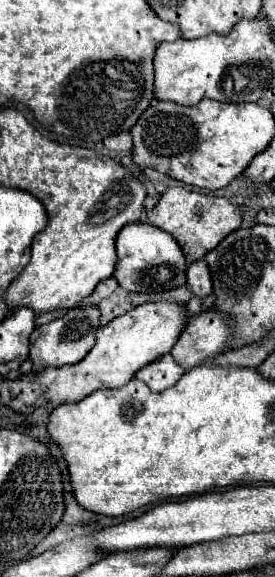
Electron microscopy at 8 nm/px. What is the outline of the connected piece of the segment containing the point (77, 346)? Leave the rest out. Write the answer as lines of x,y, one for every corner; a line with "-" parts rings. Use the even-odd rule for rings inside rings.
95,306
73,308
63,318
39,326
31,334
33,372
41,372
45,368
61,368
61,366
67,366
67,364
81,362
95,344
97,328
99,328
99,308
95,308

